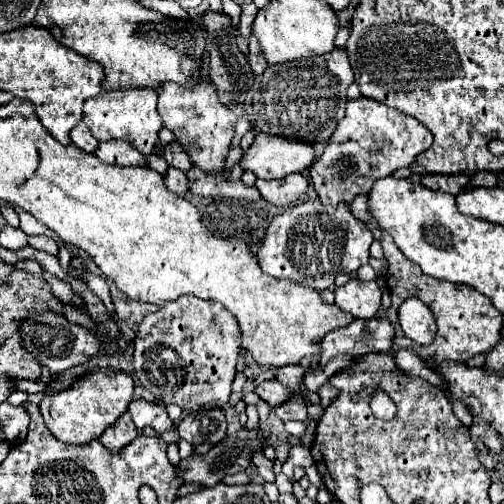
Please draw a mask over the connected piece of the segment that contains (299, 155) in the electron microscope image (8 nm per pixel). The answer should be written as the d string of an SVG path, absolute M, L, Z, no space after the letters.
M261 133L241 159L241 167L261 179L283 179L291 173L303 173L315 161L311 143L291 141L277 135Z

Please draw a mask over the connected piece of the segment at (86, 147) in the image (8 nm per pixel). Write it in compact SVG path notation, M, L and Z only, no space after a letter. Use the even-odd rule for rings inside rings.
M79 123L79 125L75 125L73 129L71 129L71 141L77 145L77 147L81 147L83 151L87 151L87 153L93 153L95 151L95 147L97 147L97 139L91 135L91 131L89 131L89 127L85 125L85 123Z

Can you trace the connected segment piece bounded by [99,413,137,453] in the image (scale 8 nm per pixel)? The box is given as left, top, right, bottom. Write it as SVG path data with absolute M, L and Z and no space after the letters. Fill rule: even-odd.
M123 415L123 419L119 419L119 423L115 423L115 427L109 427L105 431L105 435L99 439L99 443L103 447L107 447L113 453L119 453L123 447L127 447L133 439L137 437L137 429L131 421L131 415Z

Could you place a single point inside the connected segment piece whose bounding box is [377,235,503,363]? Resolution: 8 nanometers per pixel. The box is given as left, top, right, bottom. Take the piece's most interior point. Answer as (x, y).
(468, 323)

